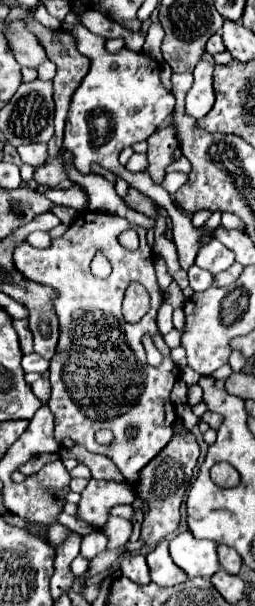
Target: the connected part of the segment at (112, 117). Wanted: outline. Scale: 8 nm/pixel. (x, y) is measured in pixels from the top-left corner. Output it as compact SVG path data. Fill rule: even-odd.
M61 24L61 30L69 32L77 40L77 50L83 56L87 56L91 62L87 76L83 78L81 86L75 90L71 100L71 108L65 124L63 148L75 156L73 162L79 172L89 174L89 164L99 164L111 170L113 174L117 174L119 178L123 178L131 188L147 194L161 208L165 208L169 212L169 218L173 220L173 242L177 246L179 264L183 270L189 270L201 248L199 240L211 230L205 226L195 228L191 218L181 214L173 206L171 196L161 186L151 184L149 174L131 174L117 162L117 152L131 146L133 142L147 140L171 116L175 98L159 80L159 64L149 54L133 52L129 48L123 48L117 54L107 52L104 38L91 34L81 24L77 26Z

